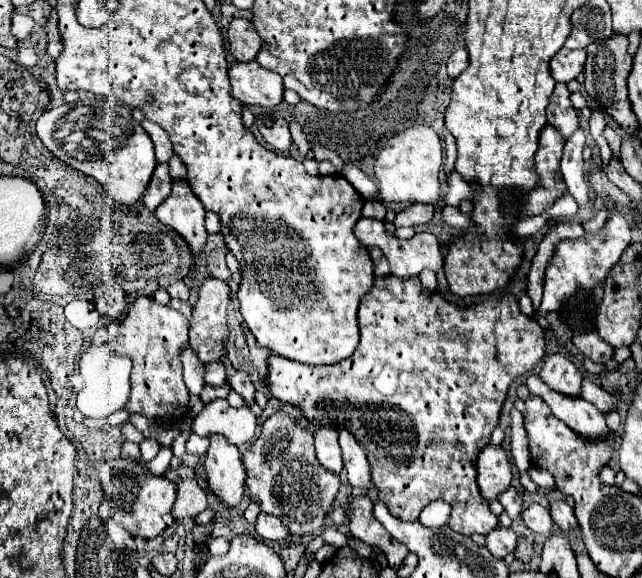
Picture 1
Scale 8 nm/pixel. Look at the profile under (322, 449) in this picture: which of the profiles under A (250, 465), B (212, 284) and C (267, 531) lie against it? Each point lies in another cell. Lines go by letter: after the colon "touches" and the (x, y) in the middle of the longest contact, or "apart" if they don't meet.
A: touches (319, 461)
B: apart
C: apart

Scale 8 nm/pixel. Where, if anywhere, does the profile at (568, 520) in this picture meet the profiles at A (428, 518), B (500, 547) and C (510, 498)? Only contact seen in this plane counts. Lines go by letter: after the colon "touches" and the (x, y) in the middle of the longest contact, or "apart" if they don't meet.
A: apart
B: apart
C: apart

